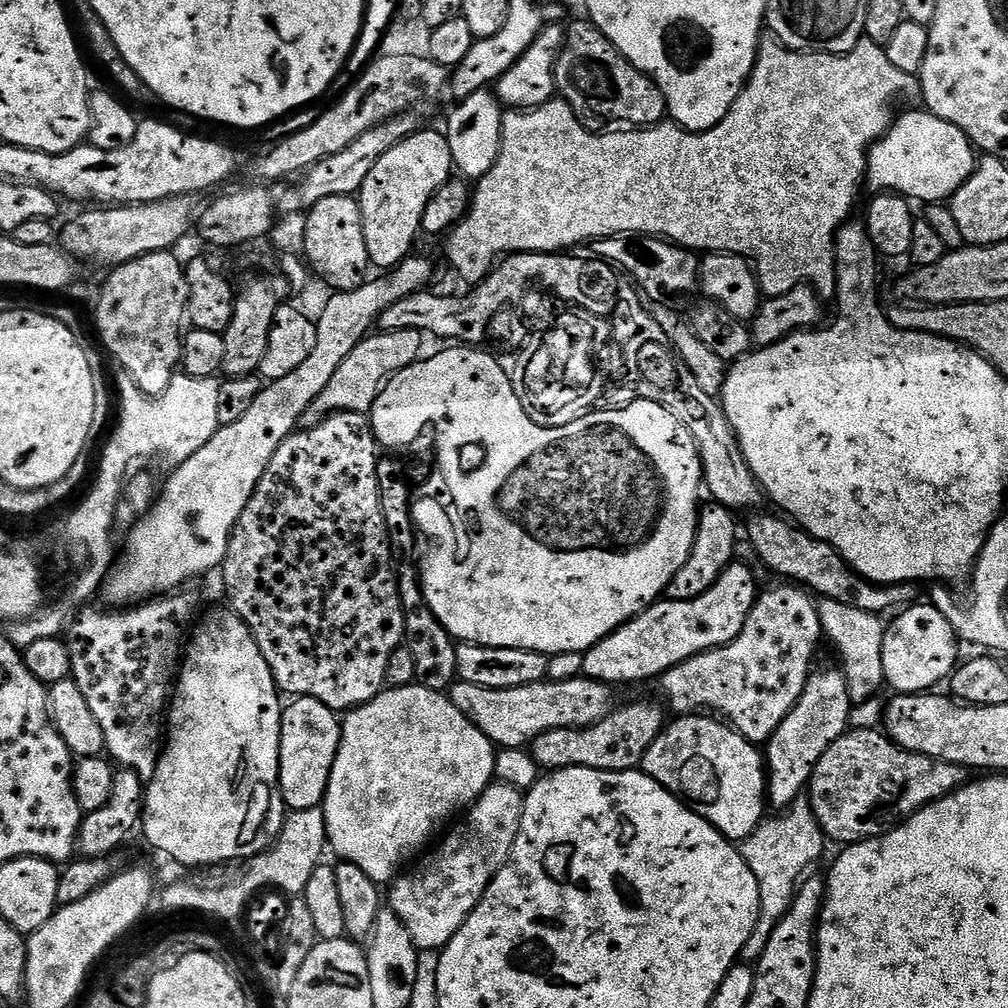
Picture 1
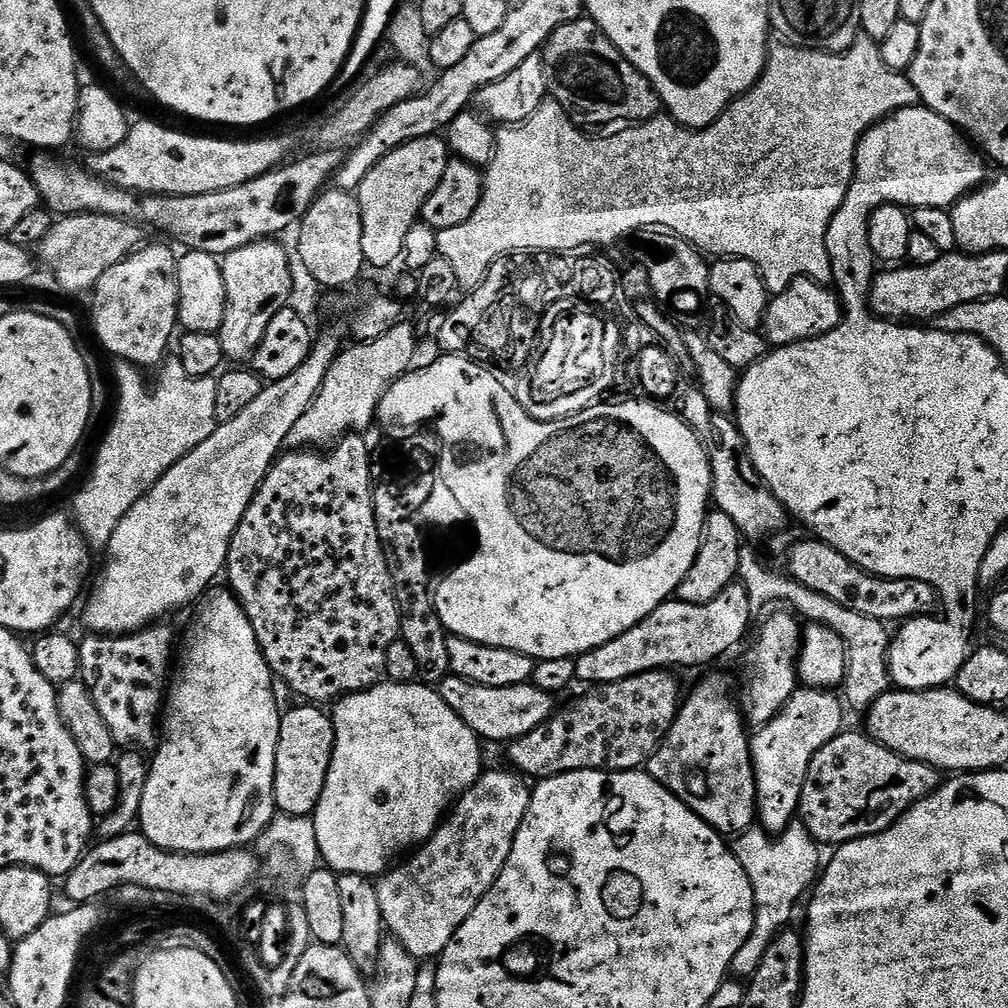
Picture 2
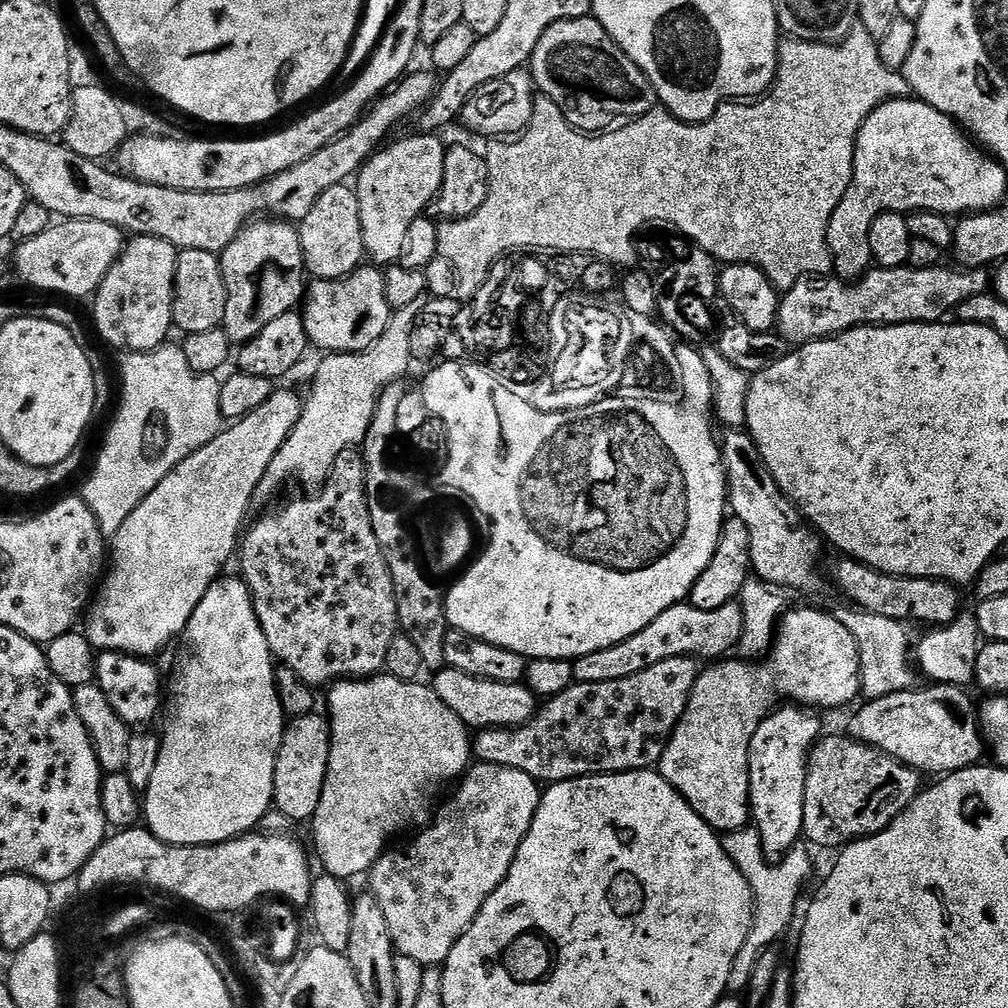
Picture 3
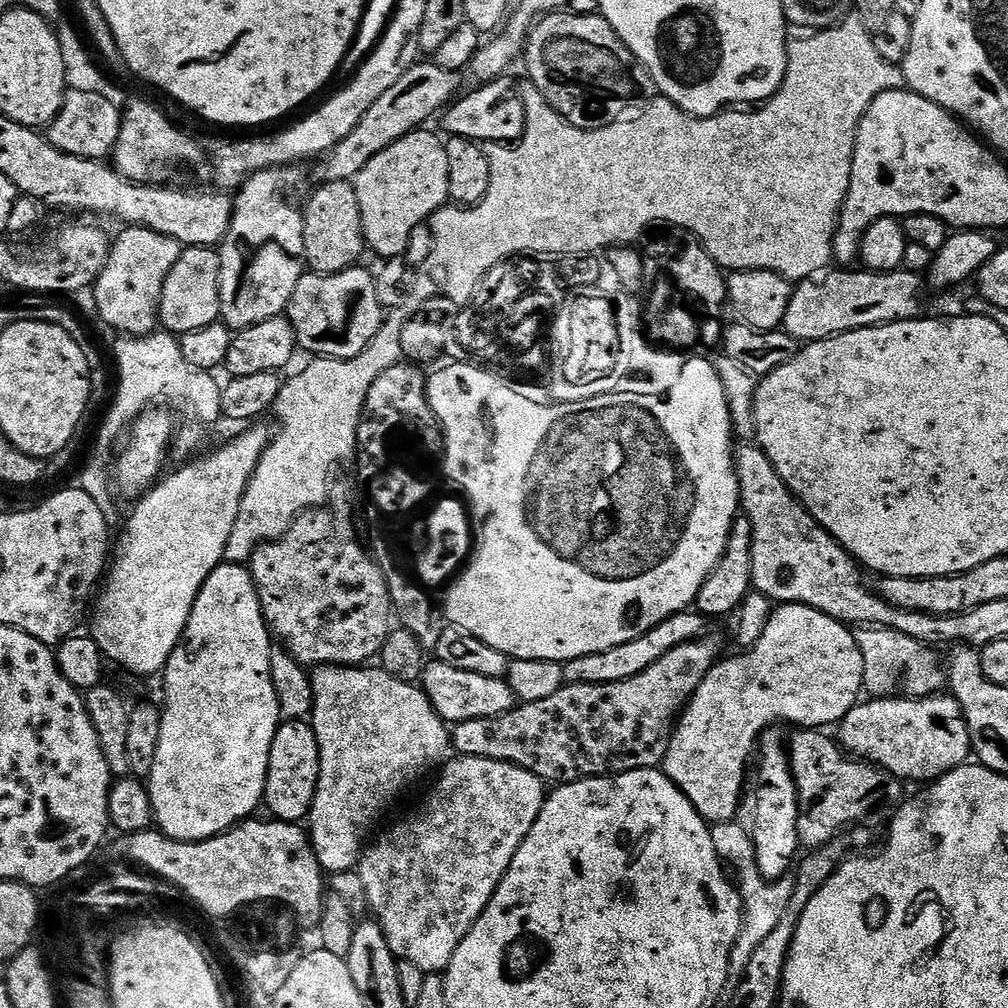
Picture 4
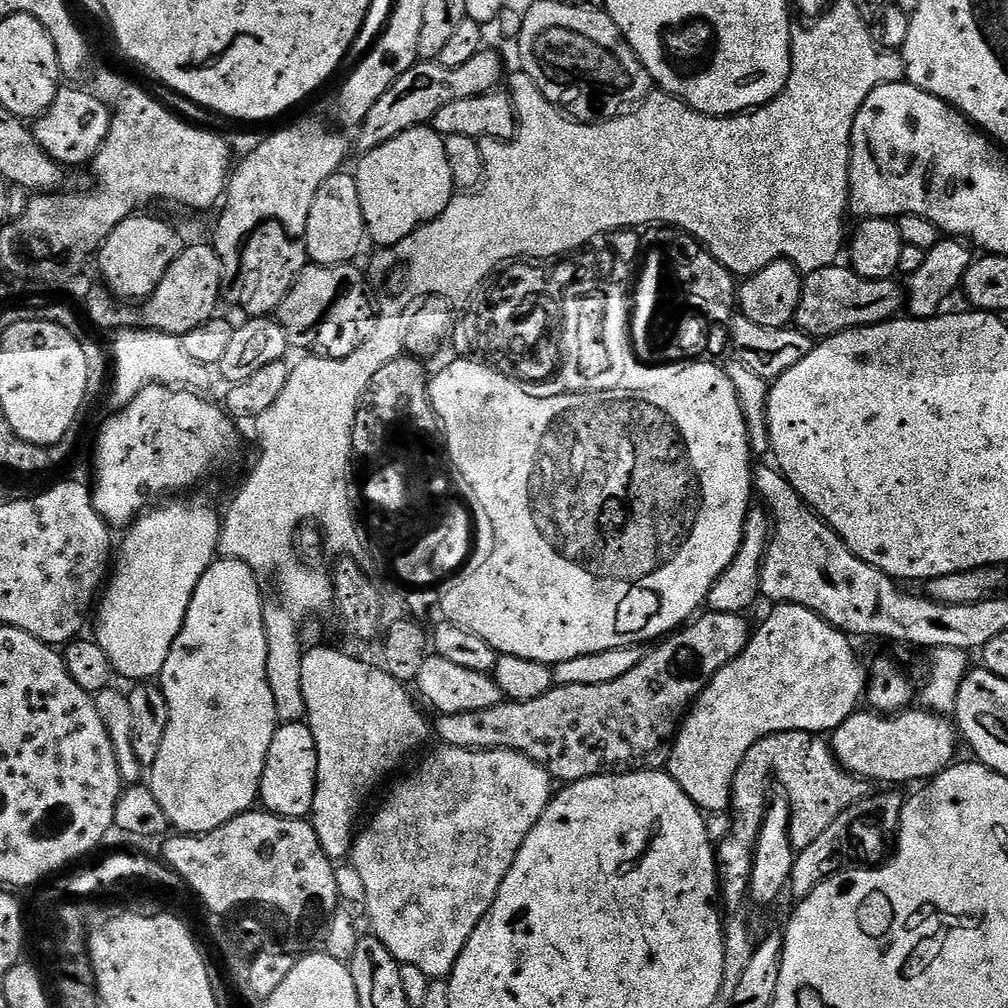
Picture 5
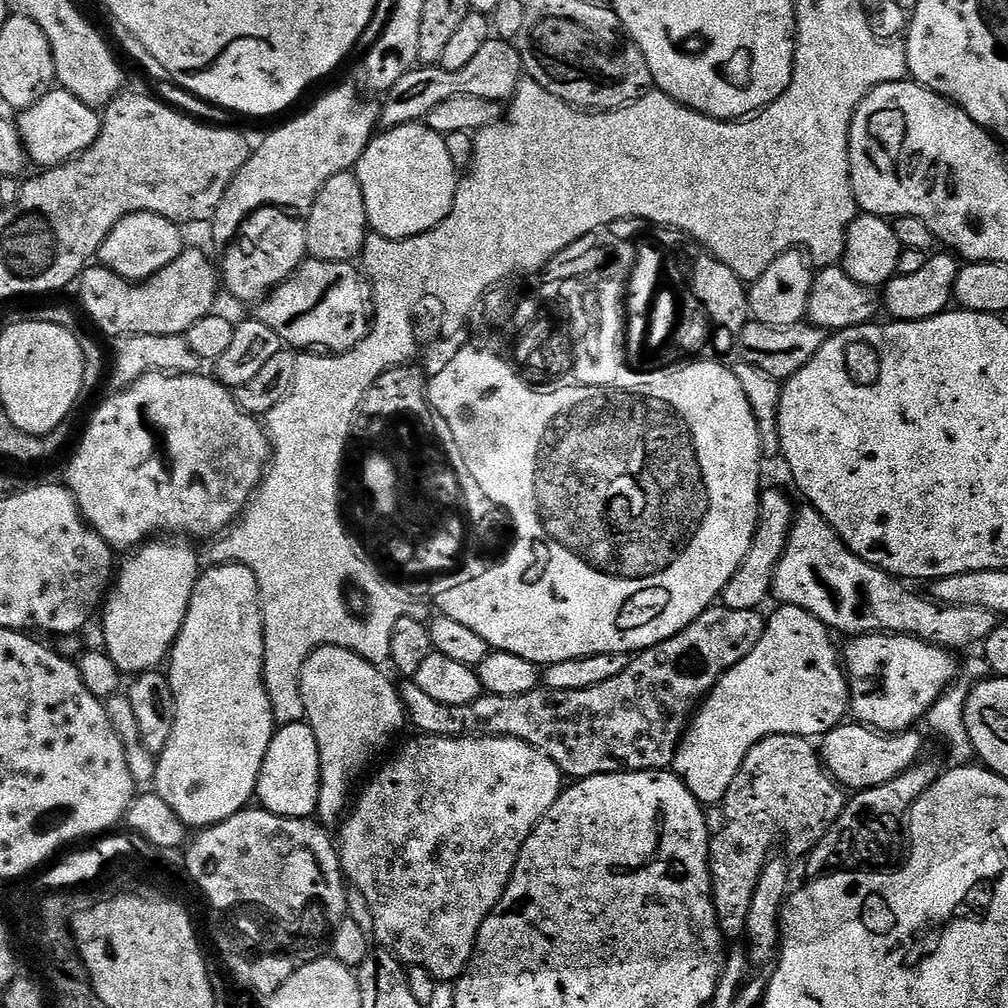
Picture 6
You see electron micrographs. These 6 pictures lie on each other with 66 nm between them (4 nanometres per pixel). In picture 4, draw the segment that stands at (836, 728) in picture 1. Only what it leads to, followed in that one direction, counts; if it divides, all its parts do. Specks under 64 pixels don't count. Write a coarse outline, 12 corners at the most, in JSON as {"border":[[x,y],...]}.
{"border":[[773,726],[754,760],[759,876],[783,880],[802,848],[800,799]]}

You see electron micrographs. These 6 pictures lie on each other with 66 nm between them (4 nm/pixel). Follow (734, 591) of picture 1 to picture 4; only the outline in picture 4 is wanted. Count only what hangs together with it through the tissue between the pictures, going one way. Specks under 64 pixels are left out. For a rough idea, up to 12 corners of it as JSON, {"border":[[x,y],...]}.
{"border":[[695,610],[642,638],[563,661],[569,684],[634,678],[662,654],[706,632]]}

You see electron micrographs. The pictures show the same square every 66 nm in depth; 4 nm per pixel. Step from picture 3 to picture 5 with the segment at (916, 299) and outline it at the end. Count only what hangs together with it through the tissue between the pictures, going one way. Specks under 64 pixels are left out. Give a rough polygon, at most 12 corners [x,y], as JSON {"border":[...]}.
{"border":[[833,266],[803,277],[795,327],[813,338],[891,320],[895,279]]}

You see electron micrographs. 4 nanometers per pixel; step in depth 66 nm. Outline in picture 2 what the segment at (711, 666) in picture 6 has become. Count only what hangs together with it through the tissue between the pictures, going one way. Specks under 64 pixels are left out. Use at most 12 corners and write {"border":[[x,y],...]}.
{"border":[[668,670],[585,691],[511,741],[536,782],[635,772],[668,737]]}

